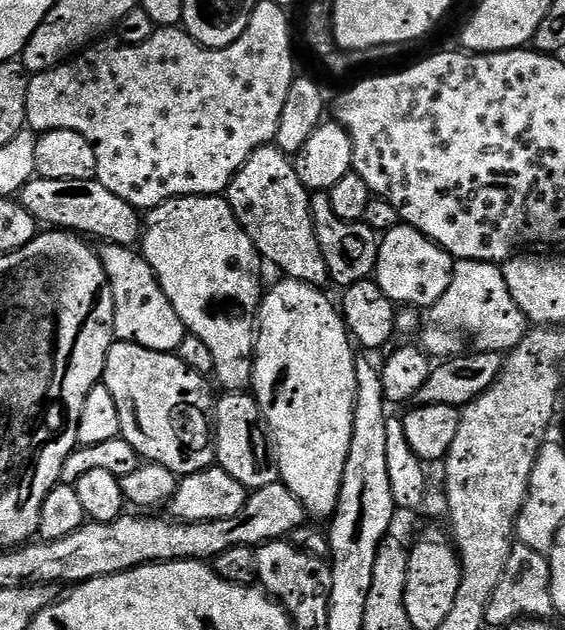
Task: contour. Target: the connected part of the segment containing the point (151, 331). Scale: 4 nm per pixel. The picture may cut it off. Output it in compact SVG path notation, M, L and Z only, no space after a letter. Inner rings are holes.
M108 244L102 245L99 253L115 300L114 335L120 341L164 354L176 352L187 331L183 320L179 320L179 312L175 312L171 300L167 300L167 292L163 292L151 264L147 264L145 255L133 248Z

